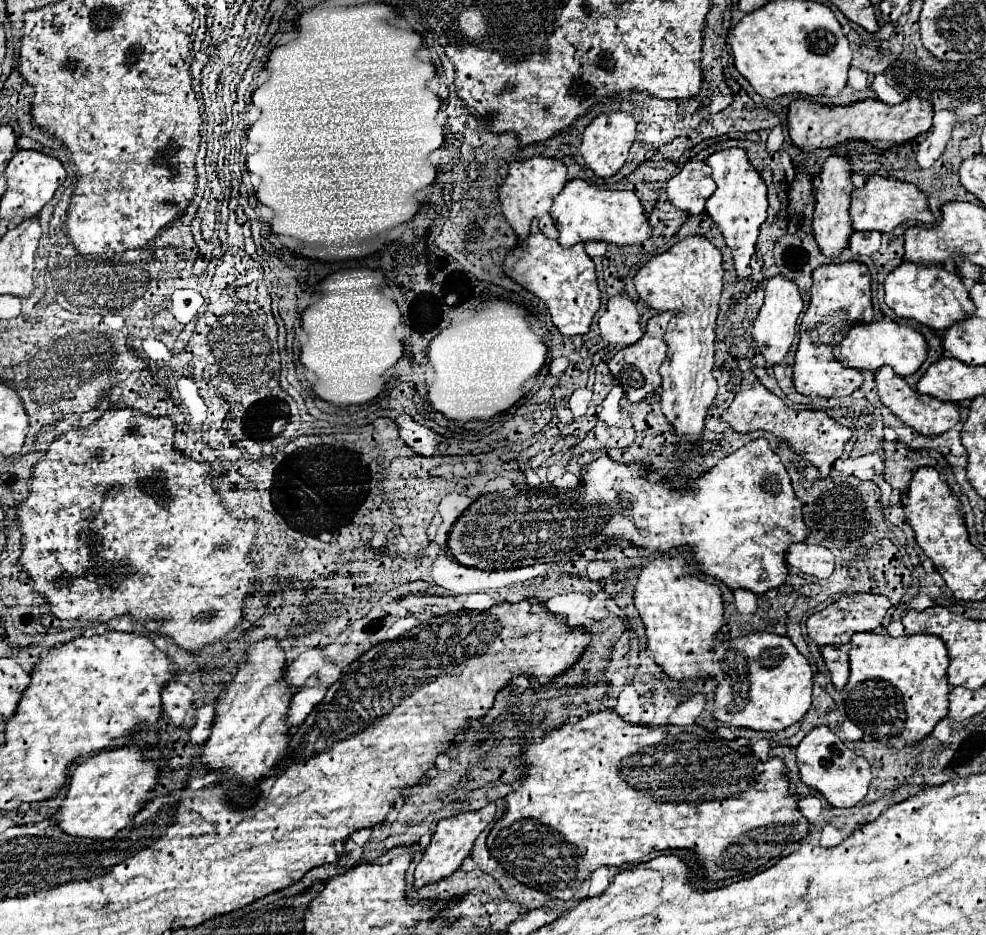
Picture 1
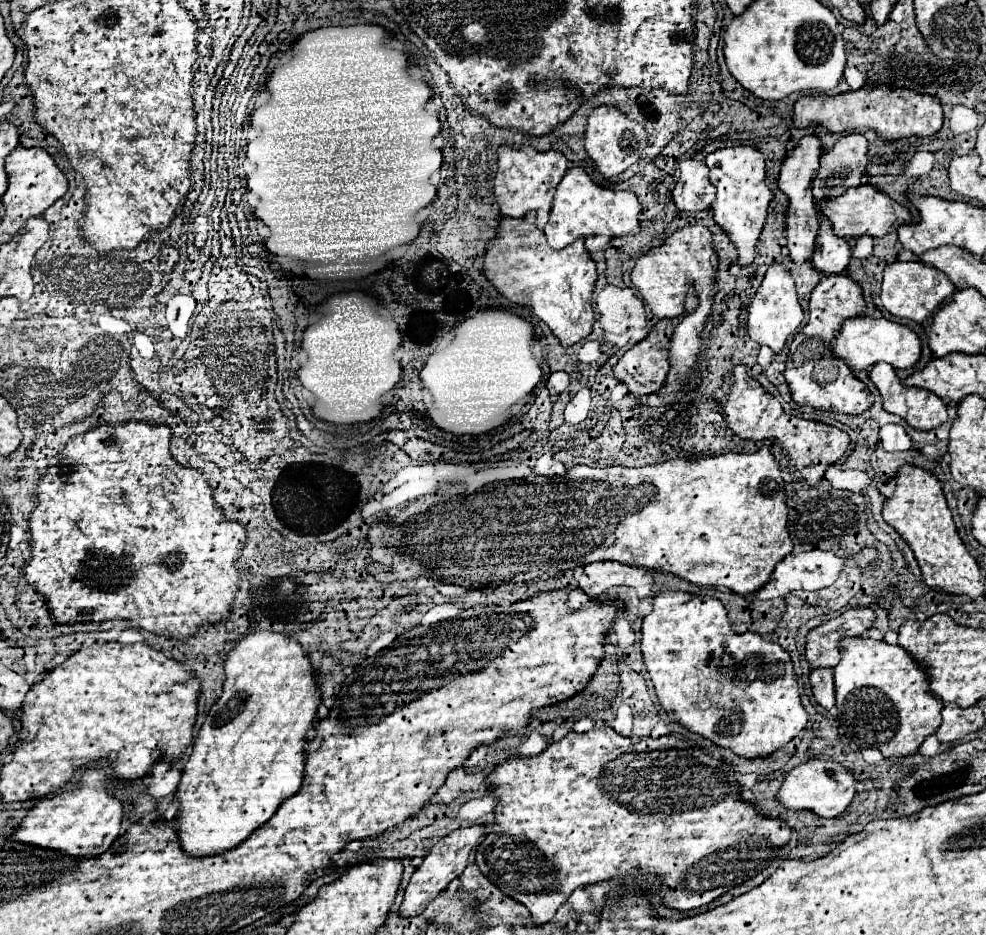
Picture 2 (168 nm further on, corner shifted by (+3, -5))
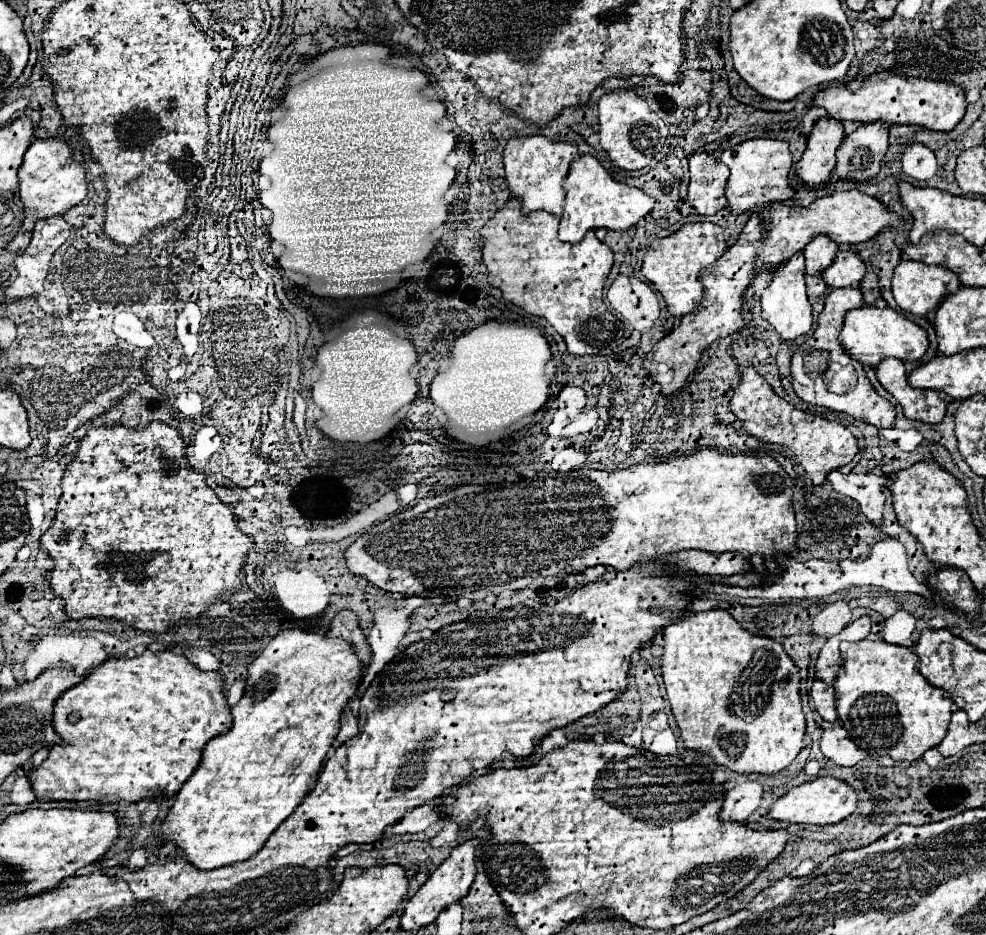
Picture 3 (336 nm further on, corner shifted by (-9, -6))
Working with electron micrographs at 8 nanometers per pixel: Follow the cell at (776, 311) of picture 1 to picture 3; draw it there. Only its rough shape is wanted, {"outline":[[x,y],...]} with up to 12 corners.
{"outline":[[803,253],[761,295],[763,319],[783,341],[813,325]]}

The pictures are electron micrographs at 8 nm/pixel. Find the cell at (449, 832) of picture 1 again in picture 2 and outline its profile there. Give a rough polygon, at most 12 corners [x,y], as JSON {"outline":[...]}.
{"outline":[[485,826],[441,838],[405,888],[399,916],[421,914],[461,876]]}

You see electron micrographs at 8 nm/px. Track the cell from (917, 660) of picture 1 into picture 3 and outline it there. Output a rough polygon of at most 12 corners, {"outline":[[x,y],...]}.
{"outline":[[841,643],[837,715],[869,755],[917,761],[949,695],[911,647]]}

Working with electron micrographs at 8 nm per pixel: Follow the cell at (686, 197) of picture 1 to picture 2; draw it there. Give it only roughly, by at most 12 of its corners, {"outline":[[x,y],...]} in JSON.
{"outline":[[681,160],[673,200],[679,210],[709,210],[715,186],[699,160]]}

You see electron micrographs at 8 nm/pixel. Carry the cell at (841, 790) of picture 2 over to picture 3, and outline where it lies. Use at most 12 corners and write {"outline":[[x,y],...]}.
{"outline":[[817,777],[779,797],[769,817],[833,825],[857,809],[857,791]]}

